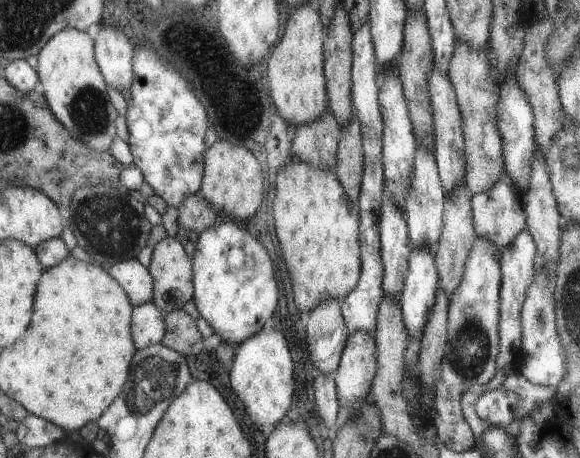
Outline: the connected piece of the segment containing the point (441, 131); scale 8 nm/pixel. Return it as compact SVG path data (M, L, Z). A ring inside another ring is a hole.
M434 69L429 75L429 98L433 114L433 153L437 162L437 172L441 179L443 193L449 194L463 182L465 183L464 133L457 96L448 75Z

